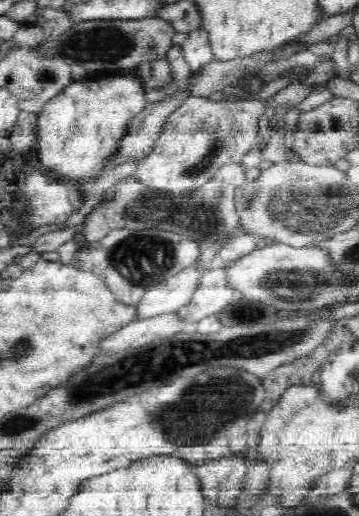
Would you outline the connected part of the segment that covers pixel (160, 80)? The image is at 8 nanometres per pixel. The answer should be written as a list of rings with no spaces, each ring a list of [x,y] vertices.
[[[166,55],[157,59],[143,60],[143,63],[137,63],[128,70],[132,71],[133,77],[140,82],[144,93],[161,91],[165,85],[169,87],[175,83],[173,63]]]

